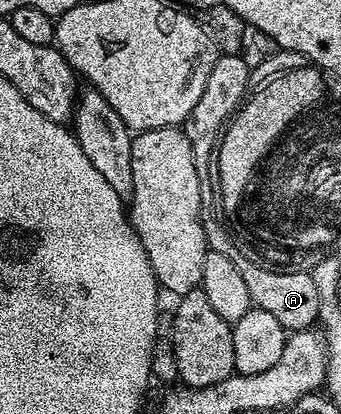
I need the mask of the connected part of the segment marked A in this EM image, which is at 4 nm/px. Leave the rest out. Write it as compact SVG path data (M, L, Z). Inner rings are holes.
M220 54L214 68L210 68L210 77L206 79L206 88L202 88L202 96L198 96L198 104L190 108L190 116L182 124L186 140L190 140L190 148L194 152L194 168L198 168L198 176L201 178L200 219L204 221L204 235L209 247L222 252L222 256L227 256L237 266L238 272L242 272L242 280L246 283L246 289L250 291L253 307L262 312L270 312L270 316L275 316L278 324L282 324L286 332L306 330L315 327L320 316L318 287L314 285L311 273L270 272L266 268L261 268L258 264L254 264L251 253L243 254L236 247L235 240L228 235L227 228L220 223L218 190L212 179L214 151L217 149L218 139L226 123L245 101L249 93L248 86L250 87L250 67L246 64L246 60L239 54Z

